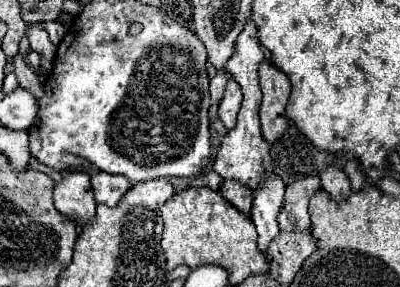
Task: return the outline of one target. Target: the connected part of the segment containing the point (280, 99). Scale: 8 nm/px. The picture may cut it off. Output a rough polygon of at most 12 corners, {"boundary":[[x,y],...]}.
{"boundary":[[260,64],[260,124],[268,142],[288,128],[290,80]]}

